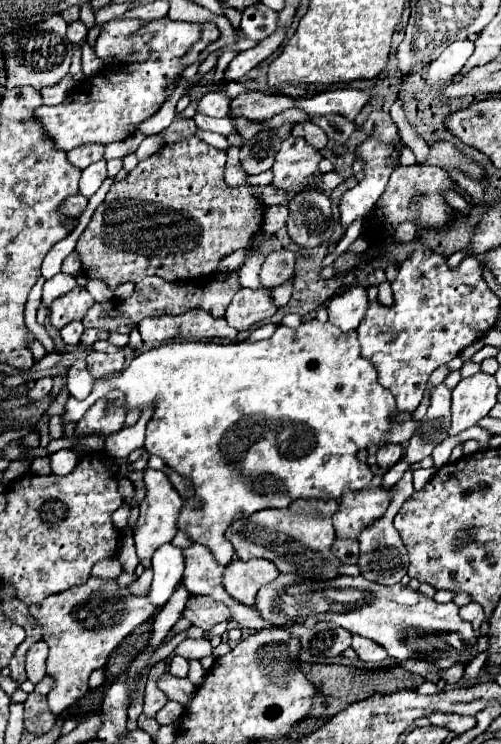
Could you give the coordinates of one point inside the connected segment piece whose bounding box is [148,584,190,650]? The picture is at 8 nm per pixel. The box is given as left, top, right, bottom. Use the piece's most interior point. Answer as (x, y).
(169, 613)

